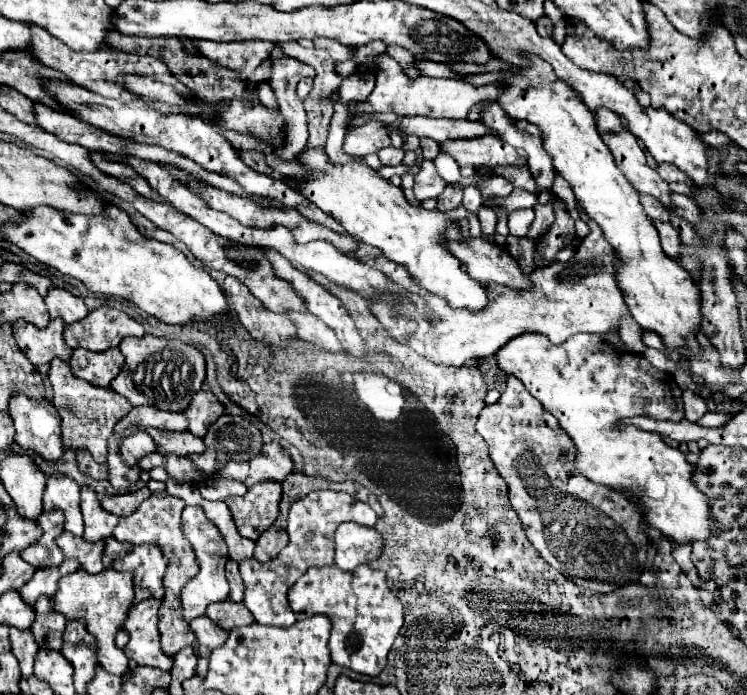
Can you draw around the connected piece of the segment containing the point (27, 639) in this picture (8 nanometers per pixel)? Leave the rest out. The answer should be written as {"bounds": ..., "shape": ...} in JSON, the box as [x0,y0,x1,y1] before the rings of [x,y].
{"bounds":[10,628,38,678],"shape":[[[12,628],[12,630],[10,630],[10,644],[12,644],[12,654],[14,654],[16,660],[20,662],[22,676],[24,676],[24,678],[32,676],[36,652],[38,652],[38,644],[36,644],[36,640],[32,638],[32,634],[30,634],[30,632],[20,632],[18,628]]]}

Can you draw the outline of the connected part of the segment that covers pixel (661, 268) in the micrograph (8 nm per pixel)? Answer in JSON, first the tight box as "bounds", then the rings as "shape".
{"bounds":[498,56,704,356],"shape":[[[530,56],[530,66],[524,68],[522,74],[508,74],[504,80],[508,88],[498,102],[512,118],[532,122],[542,130],[542,140],[552,154],[556,172],[572,186],[584,212],[598,222],[606,240],[616,250],[620,258],[616,278],[626,294],[632,318],[642,328],[656,332],[666,350],[702,356],[702,346],[696,340],[696,332],[700,332],[704,324],[700,288],[678,262],[664,254],[660,234],[640,204],[640,192],[636,192],[636,188],[624,180],[620,168],[616,168],[612,152],[608,152],[608,146],[596,130],[594,114],[580,96],[552,72],[552,66],[536,56]]]}

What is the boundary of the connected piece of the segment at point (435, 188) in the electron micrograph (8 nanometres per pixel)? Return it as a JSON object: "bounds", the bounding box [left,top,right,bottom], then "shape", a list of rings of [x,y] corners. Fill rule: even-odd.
{"bounds":[416,162,446,202],"shape":[[[432,162],[422,164],[422,170],[416,174],[416,198],[420,202],[428,198],[438,198],[444,188],[446,188],[446,182],[436,174],[434,164]]]}

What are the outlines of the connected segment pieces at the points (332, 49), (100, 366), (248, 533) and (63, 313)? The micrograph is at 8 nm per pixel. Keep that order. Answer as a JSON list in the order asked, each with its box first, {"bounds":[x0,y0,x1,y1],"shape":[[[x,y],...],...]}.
[{"bounds":[314,38,358,62],"shape":[[[318,38],[314,40],[314,46],[316,48],[326,48],[330,52],[330,56],[336,60],[336,62],[342,62],[342,60],[354,60],[356,58],[356,50],[358,48],[344,48],[340,42],[334,42],[334,40],[326,40],[326,38]]]},{"bounds":[68,348,124,386],"shape":[[[74,348],[68,366],[76,376],[90,384],[110,386],[124,366],[124,356],[120,348],[110,348],[108,352],[88,352],[84,348]]]},{"bounds":[226,480,282,540],"shape":[[[266,480],[248,488],[244,496],[240,498],[234,496],[226,500],[232,518],[238,526],[238,532],[250,540],[256,540],[276,520],[280,496],[282,496],[280,482]]]},{"bounds":[44,286,88,324],"shape":[[[56,286],[50,288],[44,302],[48,306],[50,318],[62,318],[66,324],[78,322],[88,314],[88,308],[82,302],[82,298],[70,294],[70,292],[62,290],[62,288],[56,288]]]}]

